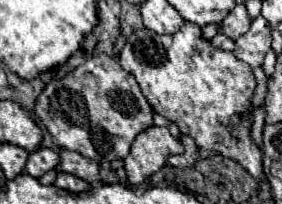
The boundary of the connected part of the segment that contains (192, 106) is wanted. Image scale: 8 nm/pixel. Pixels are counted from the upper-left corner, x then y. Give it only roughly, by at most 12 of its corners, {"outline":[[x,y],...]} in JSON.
{"outline":[[197,24],[131,32],[119,64],[199,148],[265,178],[249,64]]}

